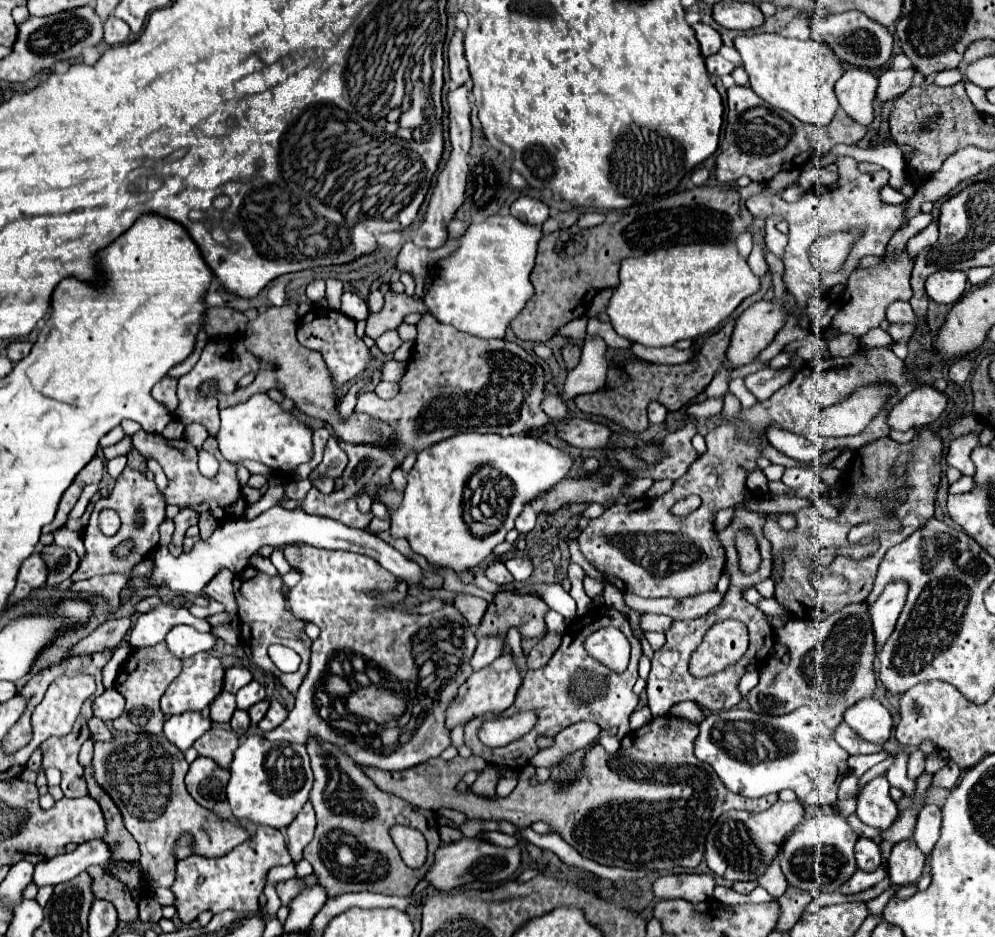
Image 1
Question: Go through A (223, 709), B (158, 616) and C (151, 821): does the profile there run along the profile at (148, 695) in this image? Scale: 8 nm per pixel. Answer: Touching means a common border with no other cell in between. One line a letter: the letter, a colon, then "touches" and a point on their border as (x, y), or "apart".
A: apart
B: touches (153, 645)
C: touches (139, 732)

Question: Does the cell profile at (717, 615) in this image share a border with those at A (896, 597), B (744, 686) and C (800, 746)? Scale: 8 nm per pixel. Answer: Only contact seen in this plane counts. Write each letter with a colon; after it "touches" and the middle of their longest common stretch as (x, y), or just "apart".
A: apart
B: touches (739, 681)
C: touches (724, 709)

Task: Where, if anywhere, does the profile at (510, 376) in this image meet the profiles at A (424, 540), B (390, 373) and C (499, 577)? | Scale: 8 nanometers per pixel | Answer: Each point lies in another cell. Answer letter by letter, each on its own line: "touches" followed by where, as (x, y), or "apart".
A: touches (470, 432)
B: touches (404, 372)
C: apart

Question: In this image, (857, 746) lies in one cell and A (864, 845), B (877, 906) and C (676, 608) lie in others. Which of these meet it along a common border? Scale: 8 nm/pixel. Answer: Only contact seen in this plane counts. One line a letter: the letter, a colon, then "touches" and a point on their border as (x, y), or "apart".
A: apart
B: apart
C: apart

